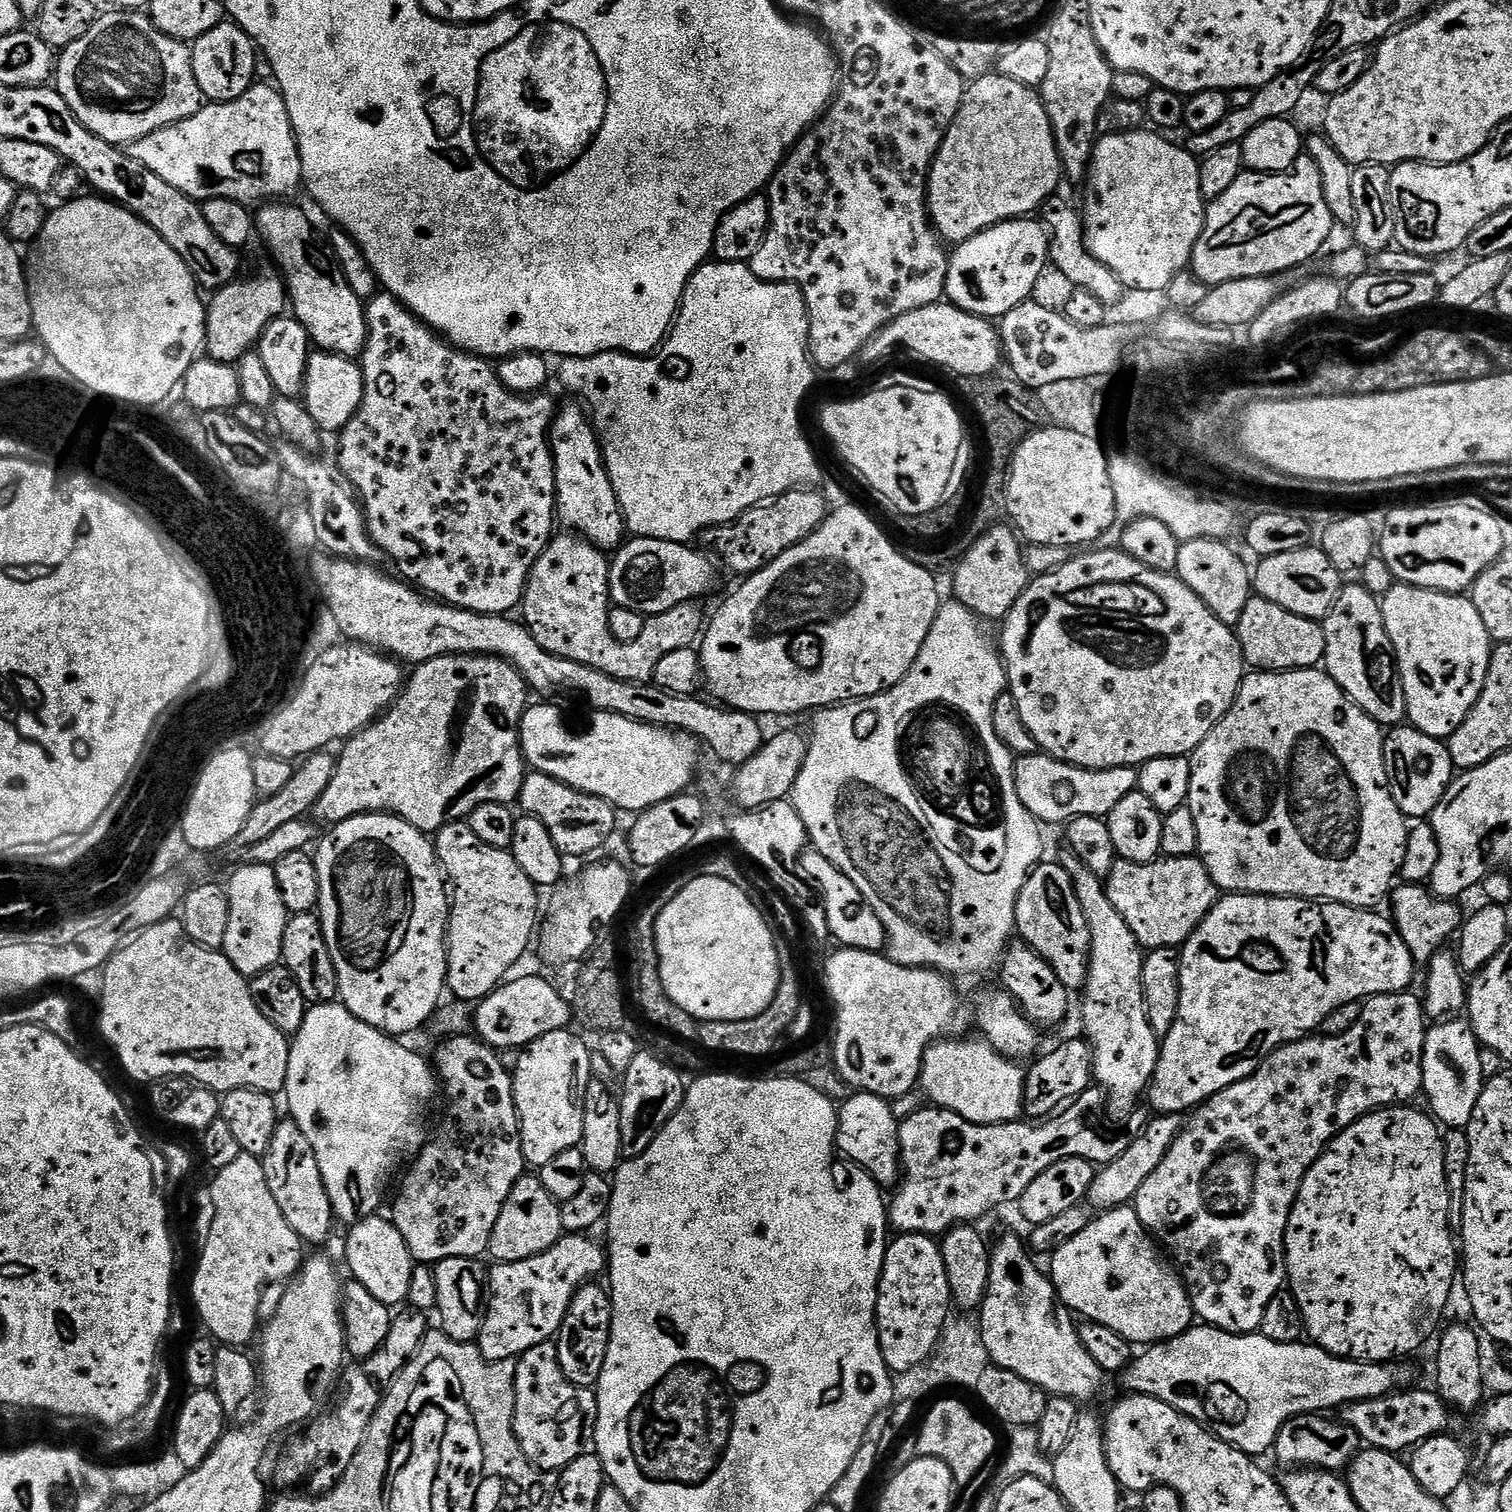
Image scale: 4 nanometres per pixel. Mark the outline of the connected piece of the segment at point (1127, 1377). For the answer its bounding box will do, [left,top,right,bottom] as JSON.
[1118,1326,1416,1458]

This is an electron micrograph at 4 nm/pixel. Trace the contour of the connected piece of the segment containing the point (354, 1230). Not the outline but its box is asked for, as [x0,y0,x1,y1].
[344,1214,414,1306]

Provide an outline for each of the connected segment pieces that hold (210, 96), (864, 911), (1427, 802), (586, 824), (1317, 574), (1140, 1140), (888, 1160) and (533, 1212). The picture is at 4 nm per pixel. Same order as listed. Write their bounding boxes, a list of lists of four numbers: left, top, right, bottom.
[[190,22,258,104],[798,851,886,952],[1384,726,1454,818],[518,771,617,856],[1254,546,1341,622],[1087,1114,1181,1210],[836,1090,902,1190],[487,1174,565,1264]]

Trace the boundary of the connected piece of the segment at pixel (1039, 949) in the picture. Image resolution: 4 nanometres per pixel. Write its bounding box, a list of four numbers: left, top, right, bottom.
[1016,862,1090,990]

